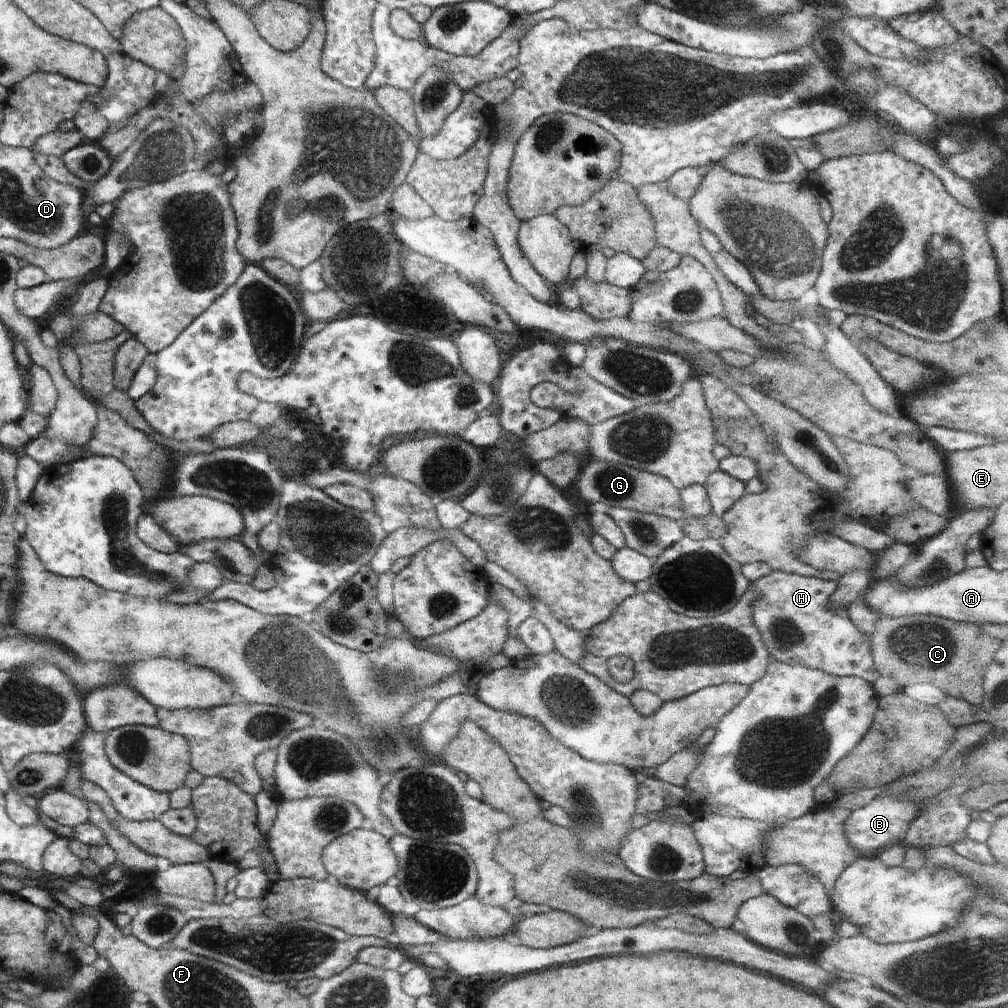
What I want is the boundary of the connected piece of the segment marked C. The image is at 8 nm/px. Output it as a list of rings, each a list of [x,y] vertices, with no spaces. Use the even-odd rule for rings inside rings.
[[[930,615],[903,616],[899,619],[881,616],[875,624],[875,629],[870,634],[871,655],[874,666],[880,675],[889,679],[898,680],[906,686],[906,674],[910,682],[930,682],[944,688],[948,694],[956,698],[964,698],[970,704],[980,704],[982,678],[987,666],[993,661],[995,652],[999,649],[1001,641],[993,636],[983,633],[979,625],[974,623],[959,623]]]

